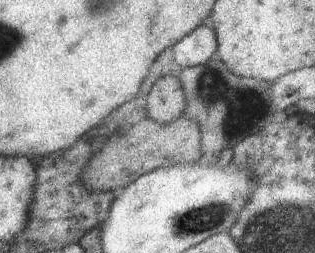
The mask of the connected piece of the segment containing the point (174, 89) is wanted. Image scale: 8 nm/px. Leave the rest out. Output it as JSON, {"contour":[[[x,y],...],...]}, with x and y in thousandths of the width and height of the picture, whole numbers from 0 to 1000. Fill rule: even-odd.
{"contour":[[[559,292],[502,308],[473,356],[463,466],[537,490],[581,458],[590,423],[575,324]]]}

